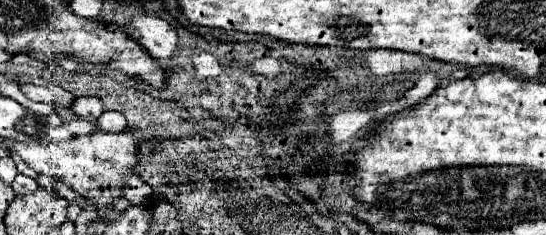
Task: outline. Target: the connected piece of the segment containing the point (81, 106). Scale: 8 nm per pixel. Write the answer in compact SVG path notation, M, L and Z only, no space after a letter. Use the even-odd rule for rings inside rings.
M84 96L84 98L76 98L74 104L72 104L72 110L74 114L78 114L80 118L92 118L92 120L98 120L104 112L104 106L98 98L92 98L92 96Z

